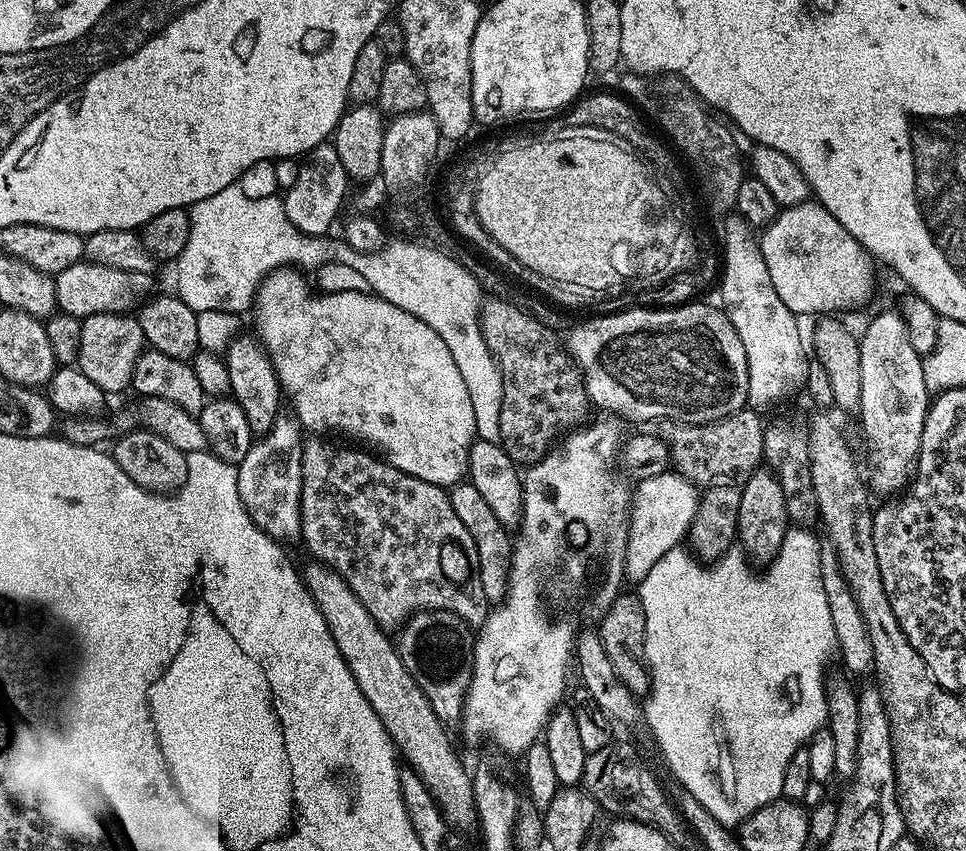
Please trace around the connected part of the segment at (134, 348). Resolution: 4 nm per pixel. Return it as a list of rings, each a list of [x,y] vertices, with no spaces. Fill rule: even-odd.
[[[94,314],[82,320],[82,346],[78,350],[76,364],[104,393],[120,392],[132,383],[134,366],[140,353],[145,351],[146,341],[139,319],[132,314]]]

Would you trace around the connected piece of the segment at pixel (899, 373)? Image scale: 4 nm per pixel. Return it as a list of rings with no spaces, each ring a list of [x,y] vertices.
[[[894,310],[871,320],[860,334],[859,346],[861,398],[858,413],[862,420],[864,440],[868,443],[866,480],[873,489],[903,493],[916,475],[922,430],[932,403],[931,393],[924,382],[923,357],[914,350],[906,324]]]

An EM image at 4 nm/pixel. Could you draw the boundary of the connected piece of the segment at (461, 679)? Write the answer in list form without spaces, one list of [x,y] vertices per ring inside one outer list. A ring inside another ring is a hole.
[[[446,610],[417,612],[403,625],[398,636],[398,651],[406,670],[418,682],[422,694],[432,704],[434,714],[445,726],[459,721],[464,714],[464,699],[472,681],[472,659],[476,653],[473,629],[458,614]]]

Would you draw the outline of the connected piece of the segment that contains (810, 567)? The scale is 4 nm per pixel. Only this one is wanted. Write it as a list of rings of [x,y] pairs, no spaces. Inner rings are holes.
[[[804,526],[789,527],[788,532],[785,534],[785,540],[781,544],[781,548],[777,552],[777,556],[771,564],[767,567],[768,574],[762,579],[758,580],[752,576],[748,570],[749,563],[743,551],[729,550],[715,561],[711,566],[705,566],[691,551],[685,550],[681,556],[677,554],[669,554],[663,556],[658,560],[652,569],[647,579],[644,579],[638,584],[638,595],[642,602],[642,610],[648,614],[648,639],[646,641],[646,663],[648,666],[648,675],[654,678],[654,691],[647,697],[648,703],[648,728],[652,732],[656,732],[656,744],[660,748],[664,748],[664,760],[668,764],[672,764],[672,776],[681,785],[679,786],[683,791],[692,795],[698,802],[702,802],[702,806],[706,806],[706,810],[710,810],[710,814],[714,814],[714,818],[718,818],[718,822],[729,826],[739,826],[748,819],[749,816],[754,815],[755,812],[762,806],[770,803],[770,798],[780,796],[782,790],[782,777],[786,774],[786,765],[790,763],[790,758],[795,754],[799,748],[805,747],[811,741],[812,736],[815,734],[818,726],[823,725],[826,720],[826,709],[824,707],[824,686],[826,683],[826,671],[824,672],[824,652],[833,651],[834,639],[831,624],[831,612],[829,603],[826,600],[826,593],[823,589],[822,582],[822,566],[820,565],[820,553],[822,551],[822,544],[816,541],[816,536]]]

